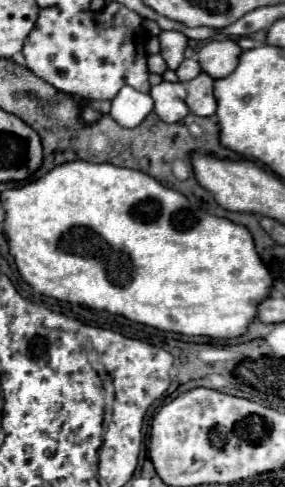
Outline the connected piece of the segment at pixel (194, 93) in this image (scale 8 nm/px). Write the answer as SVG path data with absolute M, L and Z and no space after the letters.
M199 74L195 80L187 82L187 106L197 116L213 116L217 110L217 100L213 96L213 78L209 74Z

